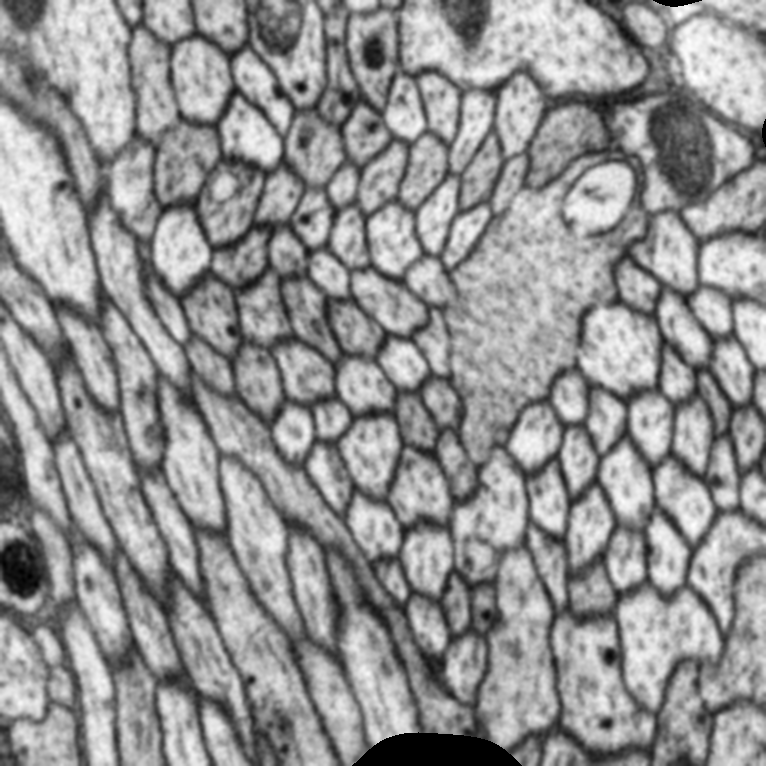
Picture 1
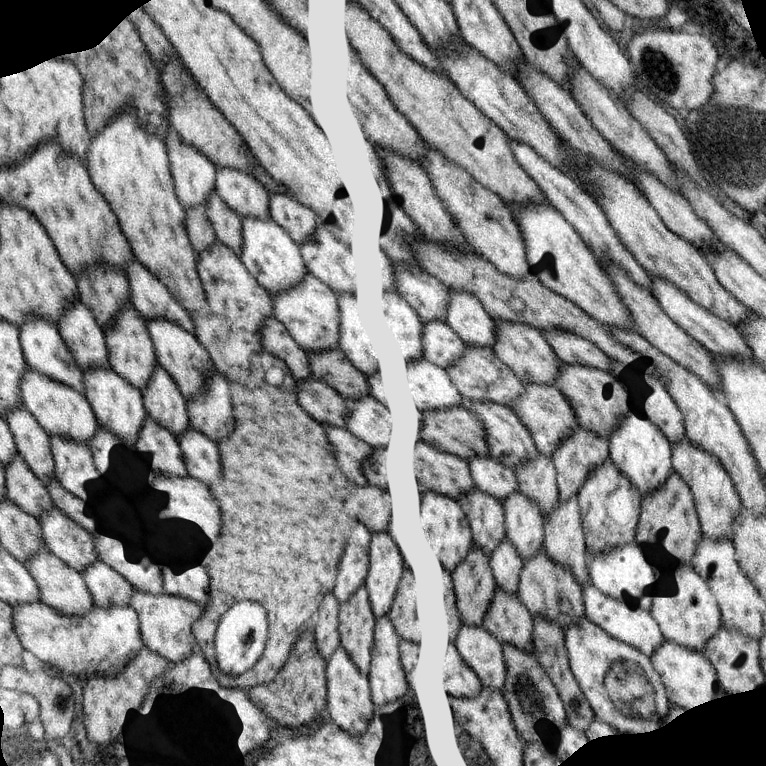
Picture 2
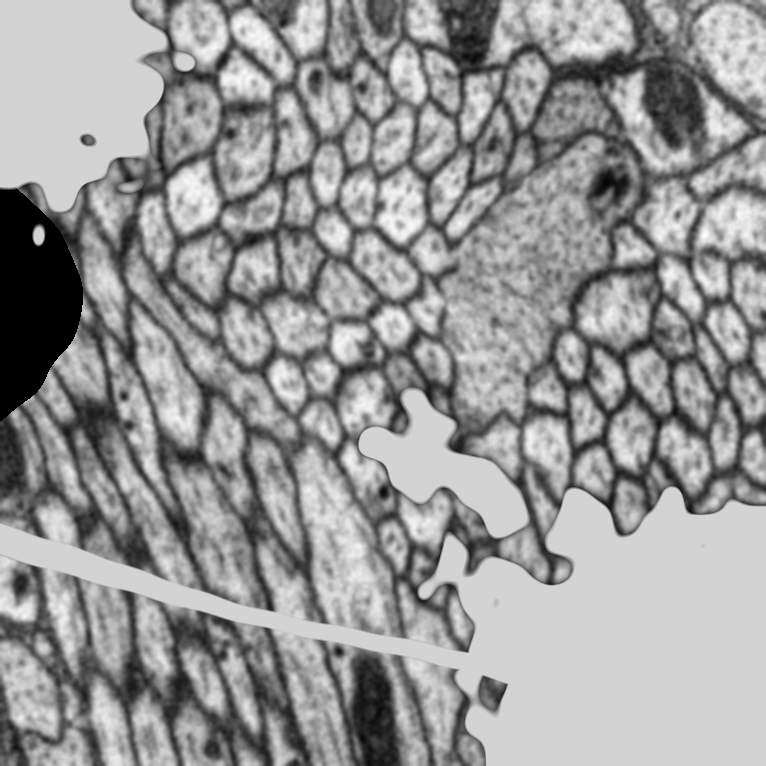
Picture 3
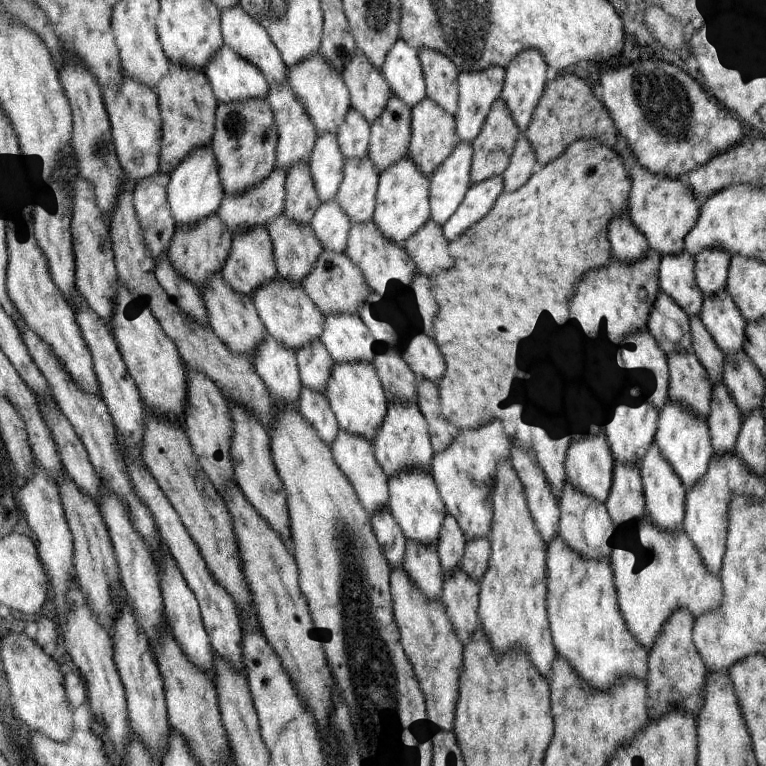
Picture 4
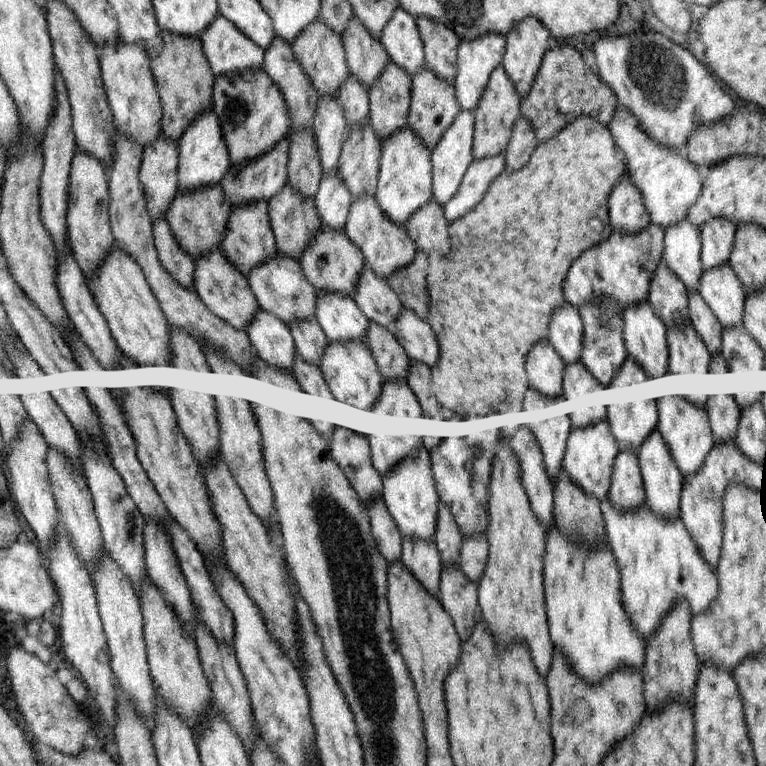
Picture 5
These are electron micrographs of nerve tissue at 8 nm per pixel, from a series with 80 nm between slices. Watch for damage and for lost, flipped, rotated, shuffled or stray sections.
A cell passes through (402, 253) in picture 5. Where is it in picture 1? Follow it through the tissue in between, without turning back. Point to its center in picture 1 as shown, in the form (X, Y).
(391, 302)

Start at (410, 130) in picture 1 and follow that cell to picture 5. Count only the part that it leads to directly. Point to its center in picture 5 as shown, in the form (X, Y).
(402, 38)

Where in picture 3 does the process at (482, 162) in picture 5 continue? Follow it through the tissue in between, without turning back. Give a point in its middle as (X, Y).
(482, 195)

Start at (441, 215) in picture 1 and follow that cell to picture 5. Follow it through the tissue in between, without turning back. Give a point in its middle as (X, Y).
(450, 162)

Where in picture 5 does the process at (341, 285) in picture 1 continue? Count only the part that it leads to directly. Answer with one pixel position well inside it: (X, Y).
(333, 201)

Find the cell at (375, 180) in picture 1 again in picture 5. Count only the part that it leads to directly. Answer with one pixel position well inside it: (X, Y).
(389, 101)

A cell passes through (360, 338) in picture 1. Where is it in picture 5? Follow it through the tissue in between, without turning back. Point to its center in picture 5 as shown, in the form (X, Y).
(332, 262)

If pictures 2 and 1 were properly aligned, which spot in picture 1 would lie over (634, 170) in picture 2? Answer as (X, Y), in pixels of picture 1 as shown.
(82, 489)

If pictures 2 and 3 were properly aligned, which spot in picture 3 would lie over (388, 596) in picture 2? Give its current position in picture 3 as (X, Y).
(449, 172)

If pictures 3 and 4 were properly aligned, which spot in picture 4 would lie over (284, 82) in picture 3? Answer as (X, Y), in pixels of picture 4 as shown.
(279, 98)

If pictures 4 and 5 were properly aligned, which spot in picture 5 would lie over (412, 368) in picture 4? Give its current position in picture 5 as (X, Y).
(412, 364)

